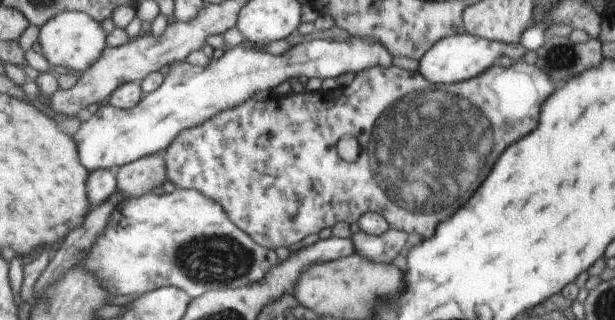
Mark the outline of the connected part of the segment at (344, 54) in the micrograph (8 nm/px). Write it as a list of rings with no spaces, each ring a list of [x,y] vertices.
[[[351,36],[347,40],[305,40],[294,45],[290,50],[280,55],[272,55],[264,49],[250,49],[244,45],[230,47],[221,58],[213,59],[207,66],[191,65],[190,63],[172,64],[172,70],[165,74],[160,88],[154,90],[133,106],[131,109],[119,109],[105,103],[100,104],[97,112],[87,122],[77,122],[71,131],[79,148],[79,159],[92,174],[96,169],[113,169],[134,162],[146,155],[163,152],[174,142],[182,131],[200,127],[202,123],[218,115],[222,111],[229,111],[239,107],[250,98],[254,98],[258,90],[268,90],[274,94],[281,92],[297,83],[300,76],[304,78],[338,78],[346,72],[358,75],[370,67],[388,68],[392,56],[386,47],[376,39],[370,37]]]

